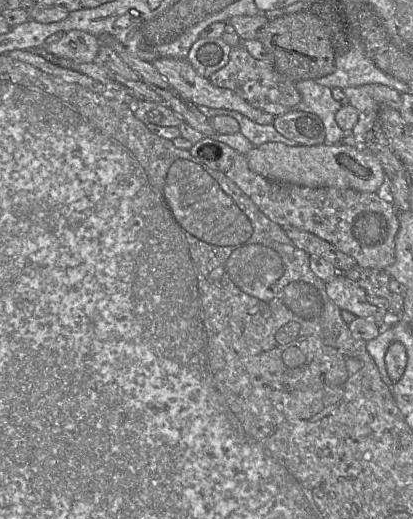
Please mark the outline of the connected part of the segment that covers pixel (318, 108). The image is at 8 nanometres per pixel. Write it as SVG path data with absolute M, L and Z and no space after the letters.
M311 79L296 82L296 88L301 101L291 109L316 114L326 131L324 144L340 144L346 132L336 122L335 115L342 105L333 98L332 90Z

